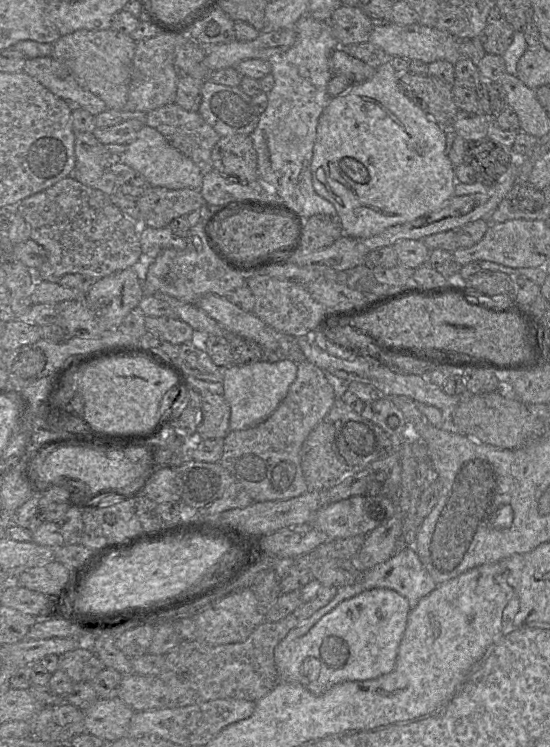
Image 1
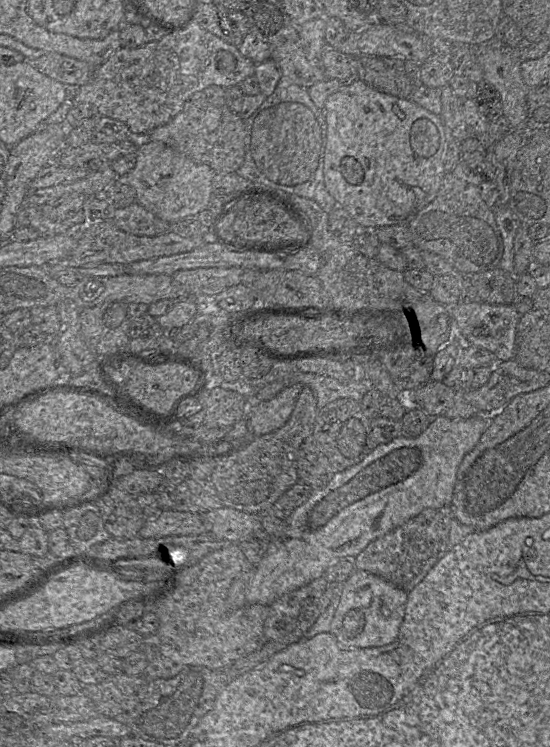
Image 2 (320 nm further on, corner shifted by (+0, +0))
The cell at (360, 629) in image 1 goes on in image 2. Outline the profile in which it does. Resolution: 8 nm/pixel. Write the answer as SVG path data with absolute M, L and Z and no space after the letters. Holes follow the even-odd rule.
M356 569L339 586L339 606L331 622L330 632L344 646L356 648L382 647L393 643L404 619L408 592L383 578Z

